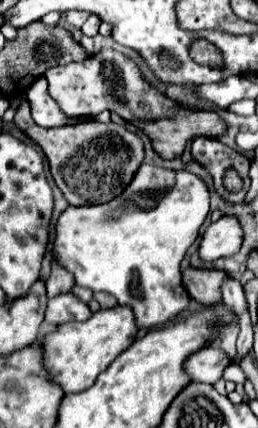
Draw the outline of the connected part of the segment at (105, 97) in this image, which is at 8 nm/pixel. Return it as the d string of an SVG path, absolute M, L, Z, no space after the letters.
M103 48L101 52L89 56L87 60L83 62L71 62L71 64L63 64L63 66L53 66L49 68L43 78L47 80L49 84L49 94L51 98L59 104L61 112L69 118L79 118L79 116L91 116L91 114L99 114L103 110L109 110L109 112L115 112L119 114L123 120L131 122L133 126L137 126L149 140L151 140L151 146L153 150L161 156L161 158L167 158L167 160L173 160L173 158L179 158L183 152L185 152L185 146L191 138L197 138L197 136L205 136L205 138L221 138L225 132L227 132L227 124L225 120L213 112L213 110L185 110L181 106L177 106L171 98L167 98L165 94L161 94L161 90L157 90L155 86L151 86L143 74L141 74L141 68L125 54L113 50L113 48Z

